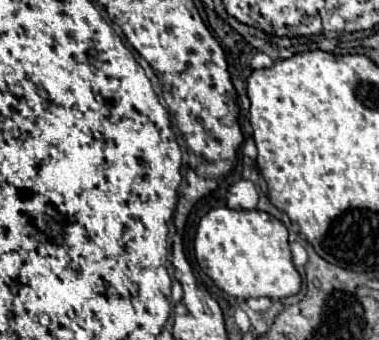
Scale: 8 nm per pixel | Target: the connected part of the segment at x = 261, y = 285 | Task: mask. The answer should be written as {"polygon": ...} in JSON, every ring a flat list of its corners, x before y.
{"polygon":[[227,206,209,210,197,226,195,256,201,270,235,298,267,296,277,300,301,290,301,276,291,258,287,228,281,220,261,210,231,210]]}

